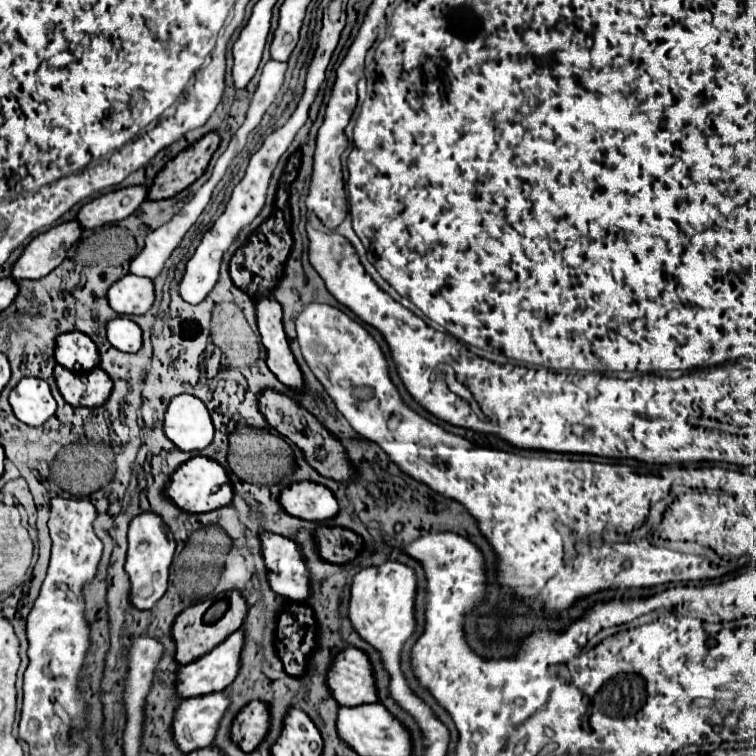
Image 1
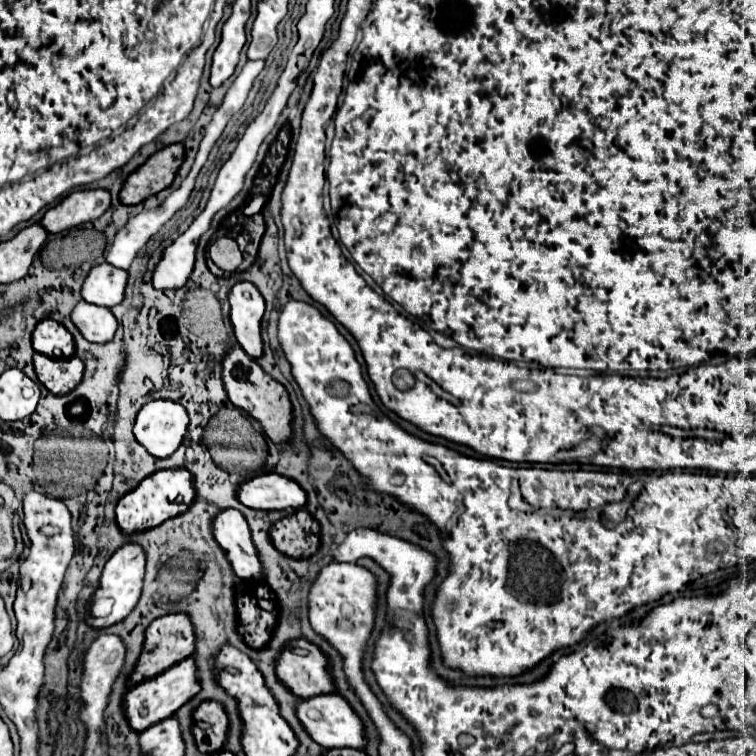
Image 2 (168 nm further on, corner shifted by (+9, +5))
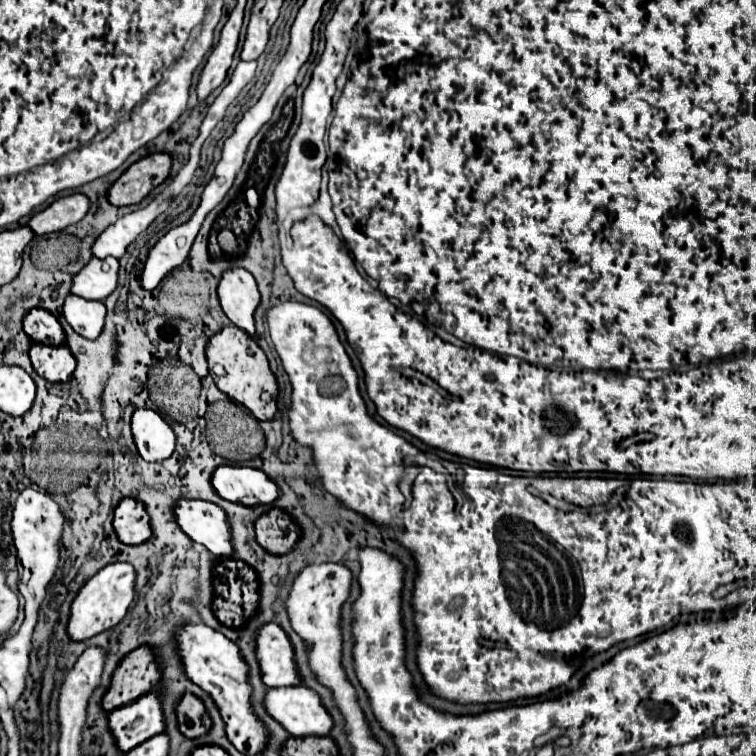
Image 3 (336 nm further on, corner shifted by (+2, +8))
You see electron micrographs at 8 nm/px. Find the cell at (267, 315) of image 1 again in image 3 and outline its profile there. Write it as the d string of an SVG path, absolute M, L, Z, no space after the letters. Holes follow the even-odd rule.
M229 268L223 272L217 284L217 296L227 318L241 330L247 330L249 336L253 336L253 314L261 300L255 278L245 268Z

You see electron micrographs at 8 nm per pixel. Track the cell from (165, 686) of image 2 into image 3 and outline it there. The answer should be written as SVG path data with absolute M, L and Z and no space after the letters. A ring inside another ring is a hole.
M149 692L139 700L121 706L109 714L109 730L119 752L129 752L141 742L163 732L163 712L157 692Z

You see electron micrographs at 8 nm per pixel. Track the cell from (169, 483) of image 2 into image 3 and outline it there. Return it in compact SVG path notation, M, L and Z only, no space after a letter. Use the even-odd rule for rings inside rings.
M123 498L115 508L113 530L123 544L143 544L149 540L149 516L145 514L145 506L135 502L133 498Z

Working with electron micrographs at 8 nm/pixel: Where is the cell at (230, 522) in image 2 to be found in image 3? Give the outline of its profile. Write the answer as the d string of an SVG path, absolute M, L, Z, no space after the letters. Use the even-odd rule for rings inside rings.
M177 500L173 520L193 542L203 544L215 556L233 556L229 544L229 522L219 506L203 500Z

